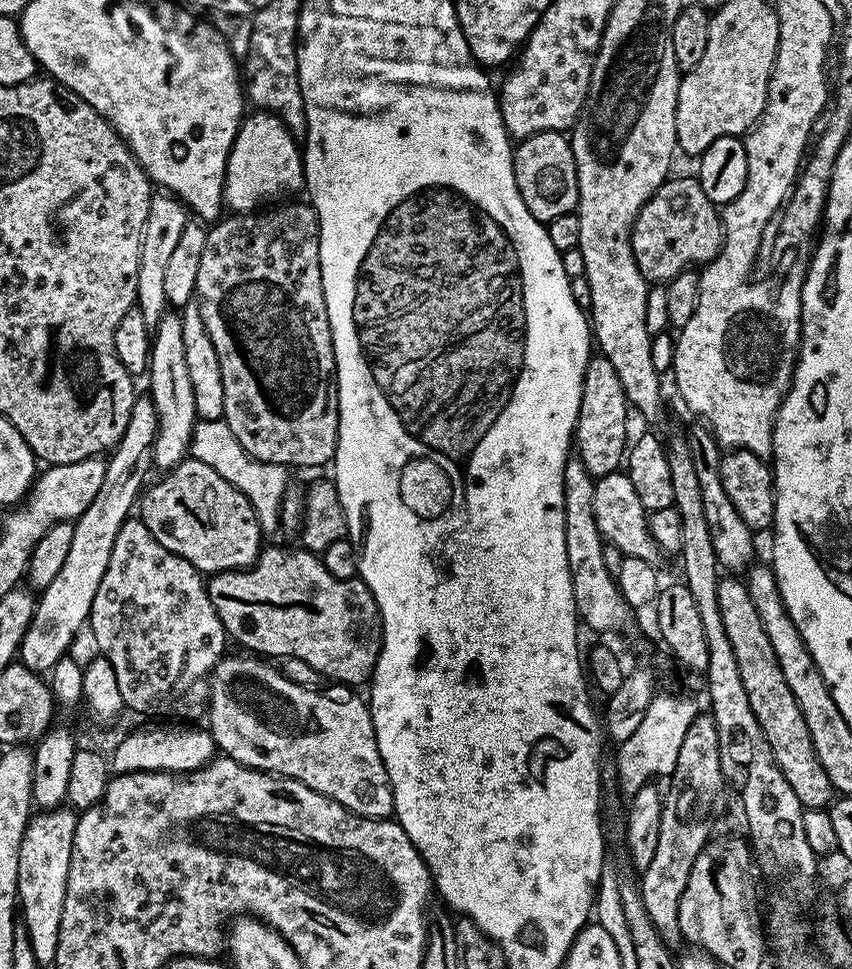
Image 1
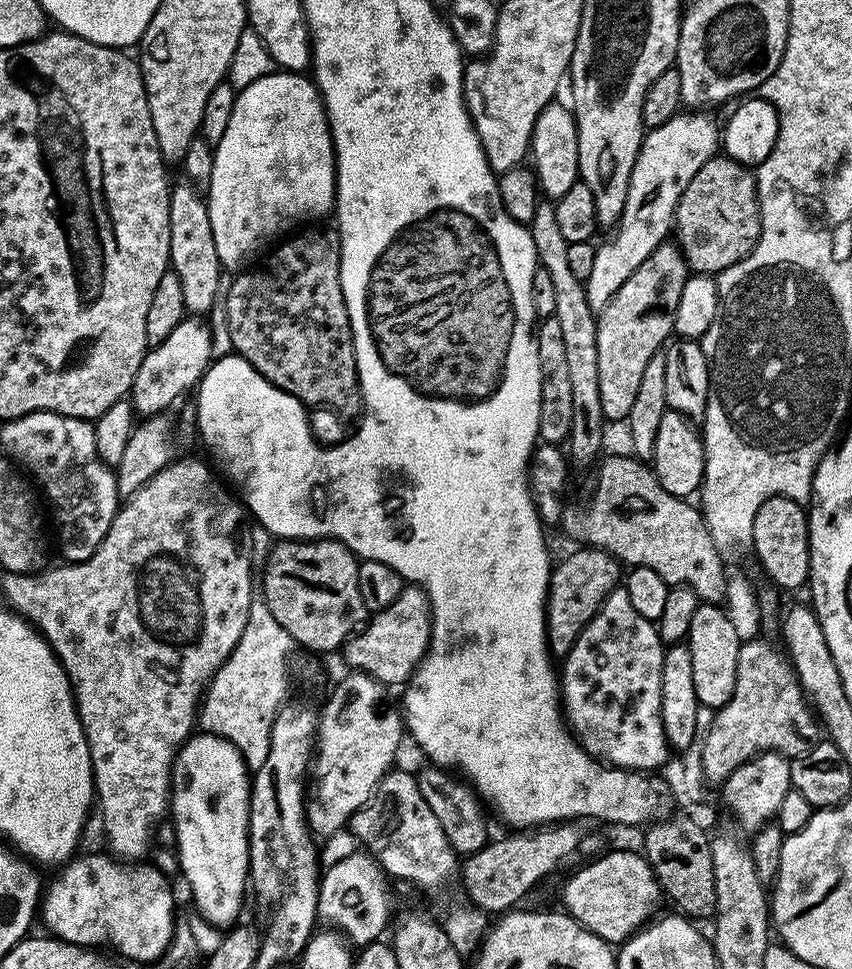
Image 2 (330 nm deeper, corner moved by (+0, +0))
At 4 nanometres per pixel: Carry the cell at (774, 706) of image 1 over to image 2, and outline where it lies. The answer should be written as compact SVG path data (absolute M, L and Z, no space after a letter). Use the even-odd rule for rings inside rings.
M631 454L607 456L599 461L595 469L596 485L592 488L592 497L581 508L565 507L562 528L574 539L580 540L576 542L581 545L604 549L615 556L621 565L649 568L662 574L662 578L670 586L692 588L701 601L720 604L727 594L729 577L724 574L726 565L714 546L714 538L710 538L710 530L704 521L703 512L685 497L662 490L656 473L645 461L638 460Z

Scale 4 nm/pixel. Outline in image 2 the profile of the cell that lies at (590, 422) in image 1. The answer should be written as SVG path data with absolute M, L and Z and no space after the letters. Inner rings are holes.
M675 242L659 244L654 250L654 254L650 254L650 258L646 258L646 262L642 262L642 266L638 266L638 270L634 270L634 274L630 274L630 278L626 278L626 282L622 282L618 294L614 294L614 298L610 298L604 311L599 313L596 322L598 330L598 394L602 398L602 414L605 421L627 421L634 397L638 394L638 386L642 382L642 373L646 371L646 362L650 362L650 358L654 358L654 354L661 351L665 347L666 341L673 335L673 316L678 308L682 288L689 275L690 269L688 263L684 261L684 253L681 252L680 245Z

